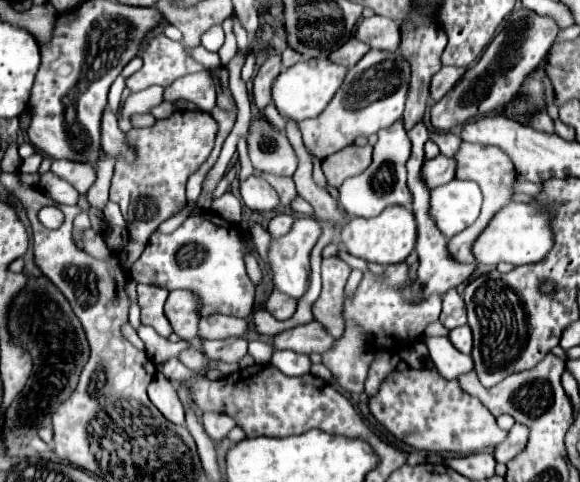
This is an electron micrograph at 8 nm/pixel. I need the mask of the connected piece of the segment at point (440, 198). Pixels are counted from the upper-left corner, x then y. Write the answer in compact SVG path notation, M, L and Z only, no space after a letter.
M453 179L447 185L431 189L431 215L437 227L453 237L467 229L481 211L481 189L473 181Z

